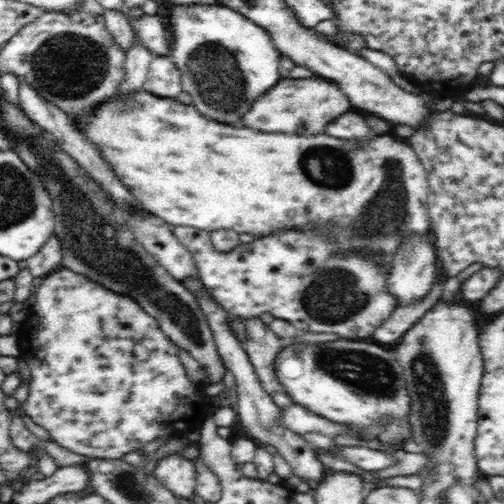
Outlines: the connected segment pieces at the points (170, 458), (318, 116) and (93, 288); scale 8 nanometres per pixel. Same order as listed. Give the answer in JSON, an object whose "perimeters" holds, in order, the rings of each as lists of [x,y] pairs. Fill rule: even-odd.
{"perimeters":[[[[182,451],[160,458],[153,473],[174,495],[198,501],[194,497],[196,465],[192,459],[184,458]]],[[[319,77],[305,80],[282,79],[274,88],[264,92],[256,104],[242,116],[242,124],[264,132],[292,132],[292,134],[321,134],[324,126],[352,111],[352,104],[336,84]]],[[[66,267],[56,268],[54,272],[42,278],[41,284],[36,287],[35,300],[30,304],[27,318],[21,323],[16,334],[21,351],[20,358],[29,366],[32,380],[29,385],[29,395],[22,404],[27,416],[47,430],[51,440],[56,441],[62,448],[85,457],[122,459],[128,452],[139,451],[148,442],[158,437],[185,437],[189,432],[200,431],[202,421],[212,416],[214,410],[210,399],[206,395],[208,382],[192,383],[186,375],[186,367],[178,346],[161,331],[158,321],[150,316],[134,299],[104,288],[100,283],[78,274]]]]}

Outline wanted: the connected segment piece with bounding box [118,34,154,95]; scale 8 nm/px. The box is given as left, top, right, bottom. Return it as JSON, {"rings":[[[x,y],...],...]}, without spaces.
{"rings":[[[134,34],[134,44],[125,51],[124,80],[118,88],[122,95],[132,95],[142,91],[148,78],[149,64],[154,54],[150,52],[137,35]]]}

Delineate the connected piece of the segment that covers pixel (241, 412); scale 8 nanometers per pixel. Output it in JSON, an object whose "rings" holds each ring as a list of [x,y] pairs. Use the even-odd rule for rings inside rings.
{"rings":[[[190,277],[182,279],[181,284],[190,291],[195,299],[198,301],[200,310],[204,313],[206,320],[208,321],[209,327],[212,329],[213,337],[216,343],[216,349],[219,358],[223,362],[223,366],[228,368],[234,375],[236,384],[236,394],[238,397],[238,413],[239,421],[242,423],[242,428],[249,434],[257,438],[261,442],[265,442],[270,445],[270,448],[274,448],[283,458],[285,458],[286,464],[292,469],[292,472],[302,480],[305,480],[308,484],[314,485],[320,484],[326,476],[324,471],[324,465],[316,457],[316,453],[313,451],[313,445],[308,443],[304,437],[284,428],[279,424],[279,416],[281,408],[278,407],[272,401],[270,393],[266,393],[260,384],[260,379],[256,375],[254,365],[250,362],[243,344],[240,343],[238,337],[234,337],[234,331],[230,329],[230,314],[224,310],[219,303],[217,303],[213,297],[210,297],[208,290],[203,286],[203,283],[199,277]]]}

